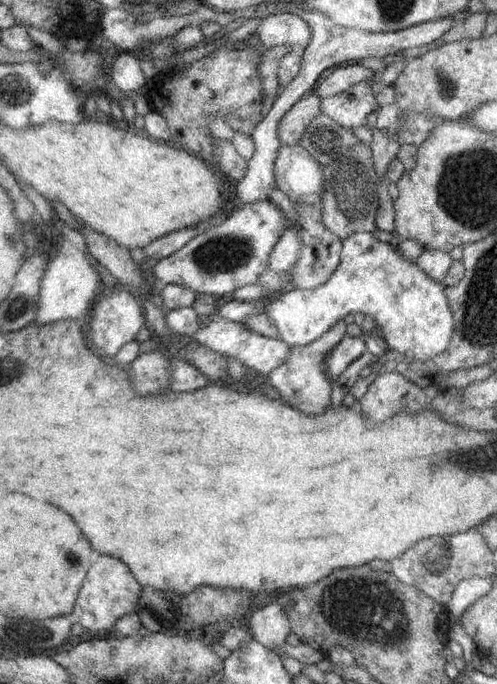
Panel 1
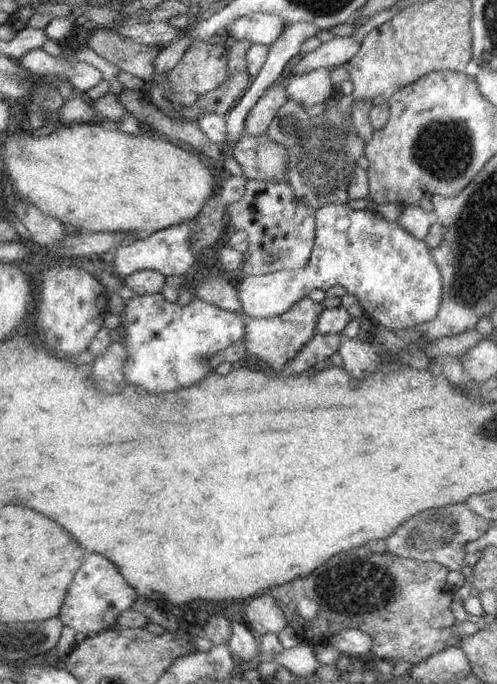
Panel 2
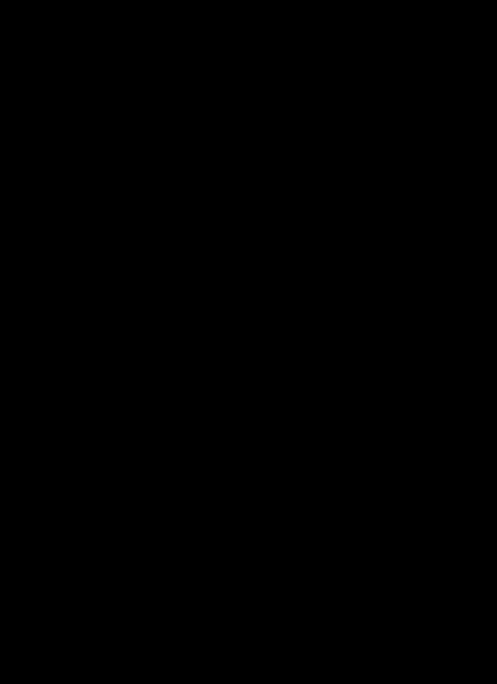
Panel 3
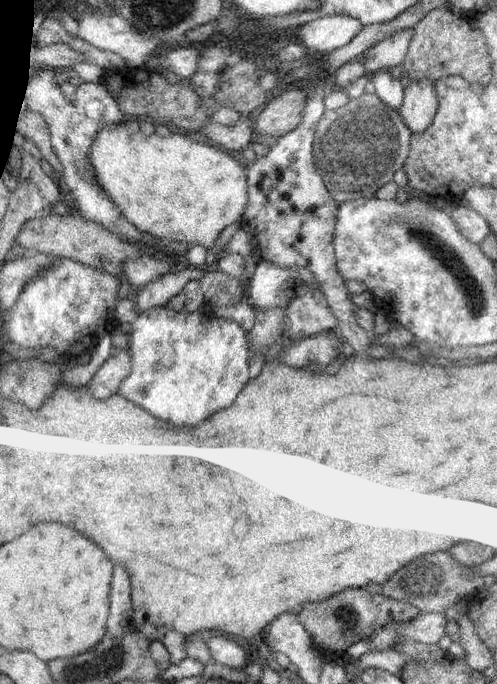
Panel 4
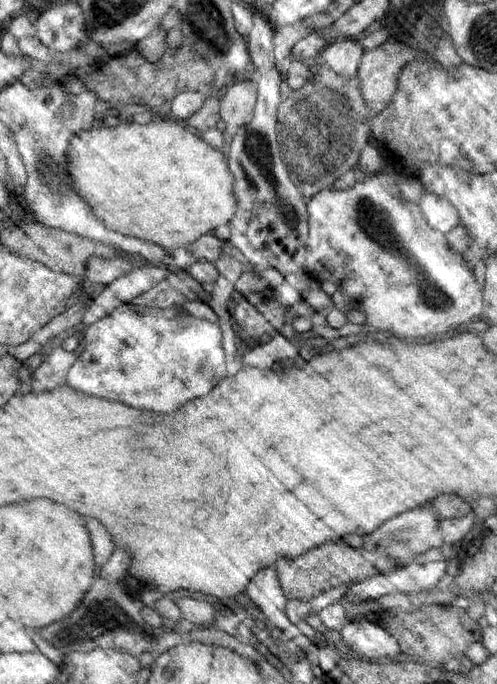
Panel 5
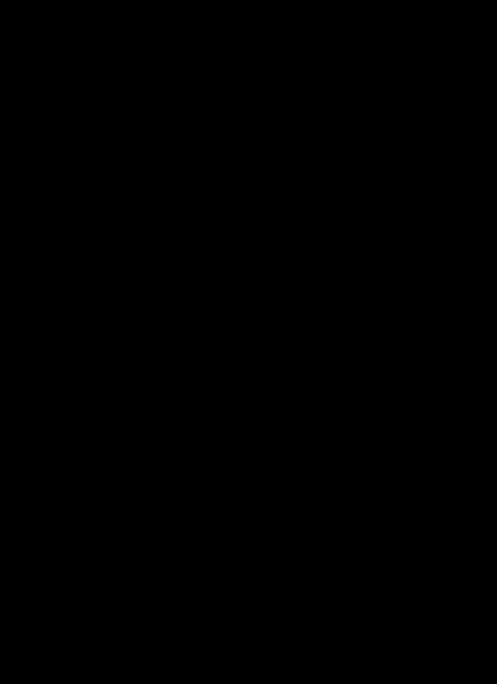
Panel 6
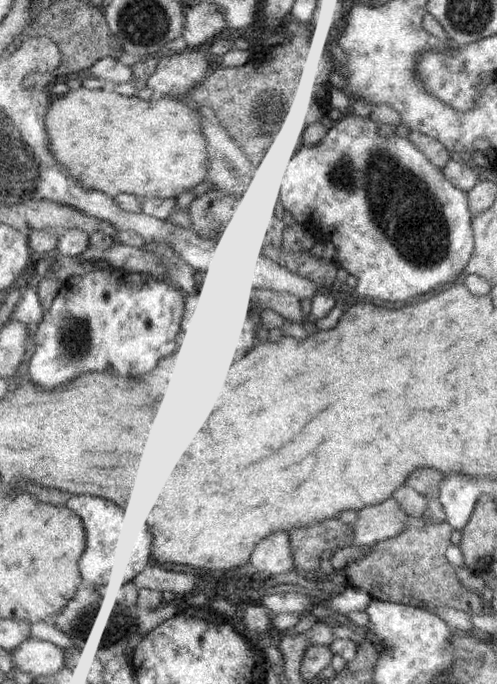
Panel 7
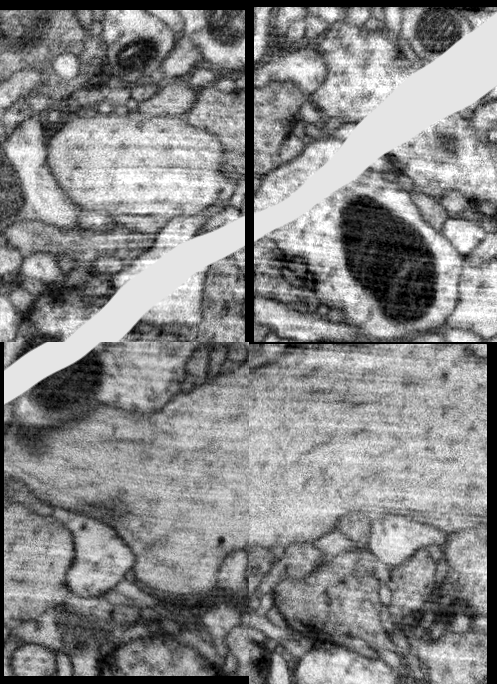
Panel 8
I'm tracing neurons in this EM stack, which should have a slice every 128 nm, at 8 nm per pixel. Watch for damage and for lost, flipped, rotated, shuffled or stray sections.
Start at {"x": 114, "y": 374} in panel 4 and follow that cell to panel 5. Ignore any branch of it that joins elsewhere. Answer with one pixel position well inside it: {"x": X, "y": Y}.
{"x": 52, "y": 375}

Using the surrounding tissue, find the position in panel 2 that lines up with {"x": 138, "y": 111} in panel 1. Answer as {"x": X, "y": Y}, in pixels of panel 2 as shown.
{"x": 106, "y": 109}

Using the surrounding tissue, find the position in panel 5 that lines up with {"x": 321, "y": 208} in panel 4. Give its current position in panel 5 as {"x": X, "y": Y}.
{"x": 296, "y": 210}

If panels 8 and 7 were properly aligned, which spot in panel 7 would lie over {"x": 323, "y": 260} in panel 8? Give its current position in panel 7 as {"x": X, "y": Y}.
{"x": 341, "y": 218}

